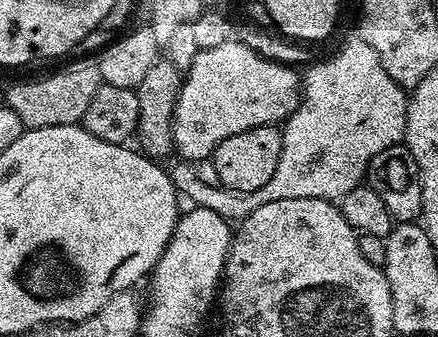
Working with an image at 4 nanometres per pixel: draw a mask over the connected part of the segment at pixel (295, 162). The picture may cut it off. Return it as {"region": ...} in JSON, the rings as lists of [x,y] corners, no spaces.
{"region":[[[360,38],[352,39],[347,41],[334,56],[310,63],[304,69],[306,72],[303,72],[301,100],[281,128],[279,166],[275,174],[271,174],[271,182],[267,182],[267,186],[259,186],[259,190],[242,192],[231,198],[229,189],[207,186],[199,178],[197,169],[192,163],[177,158],[174,159],[173,165],[168,165],[167,171],[178,193],[184,199],[186,196],[190,200],[188,202],[190,205],[215,210],[215,214],[219,214],[225,220],[240,222],[246,220],[255,210],[259,210],[259,206],[267,206],[267,202],[279,202],[283,198],[319,198],[337,202],[351,190],[362,187],[371,158],[404,141],[409,101],[406,89],[396,84],[387,74],[387,70],[383,70],[383,62],[376,50],[367,46],[367,42],[363,42]]]}

